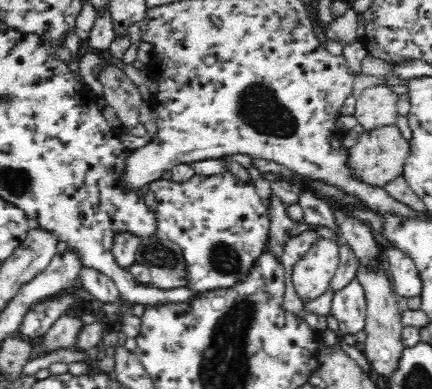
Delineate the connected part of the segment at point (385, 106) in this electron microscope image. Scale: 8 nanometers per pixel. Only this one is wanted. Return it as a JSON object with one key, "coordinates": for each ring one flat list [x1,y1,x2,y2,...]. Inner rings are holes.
{"coordinates":[[371,86,364,89,356,97,357,121,365,131,381,126,395,126,399,116,399,93,395,93,391,86]]}

